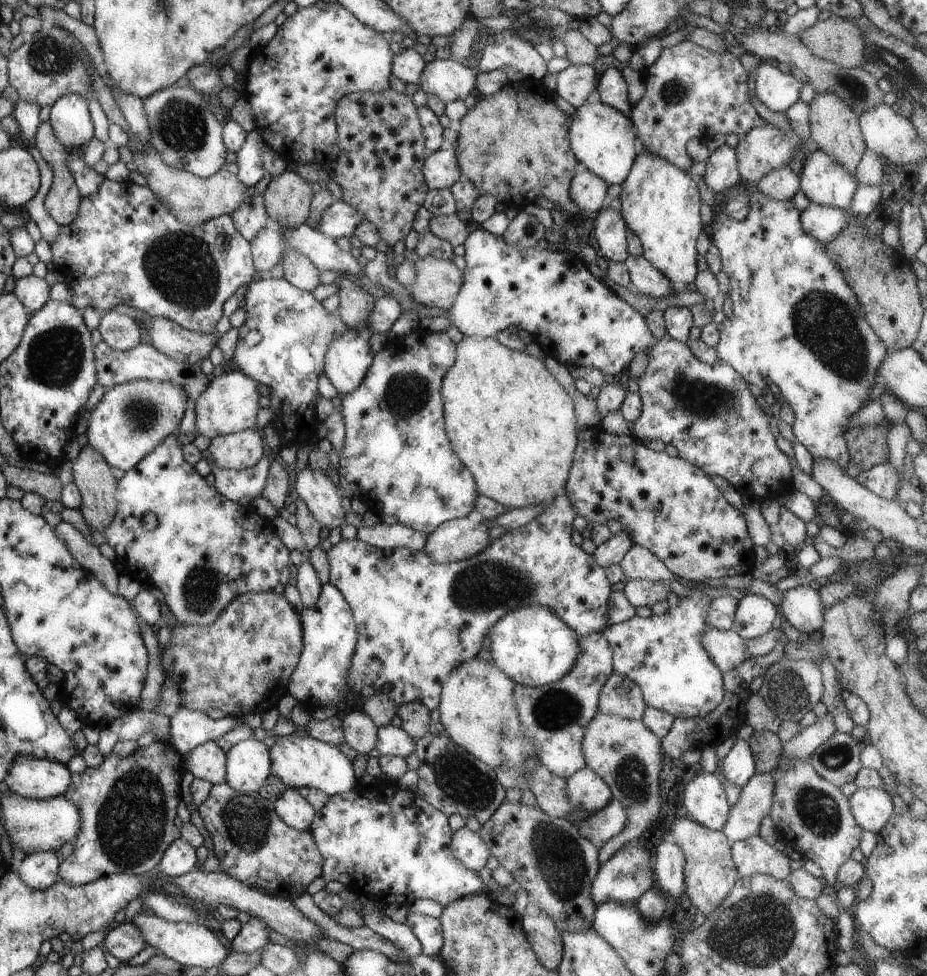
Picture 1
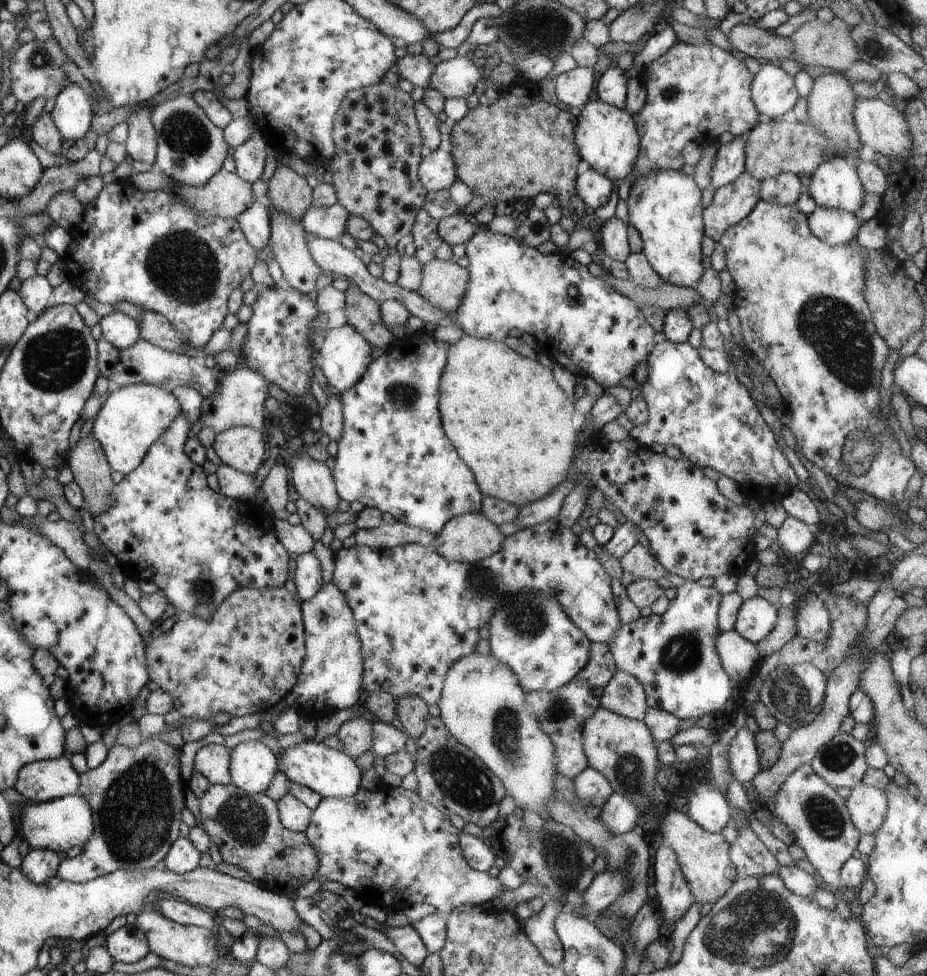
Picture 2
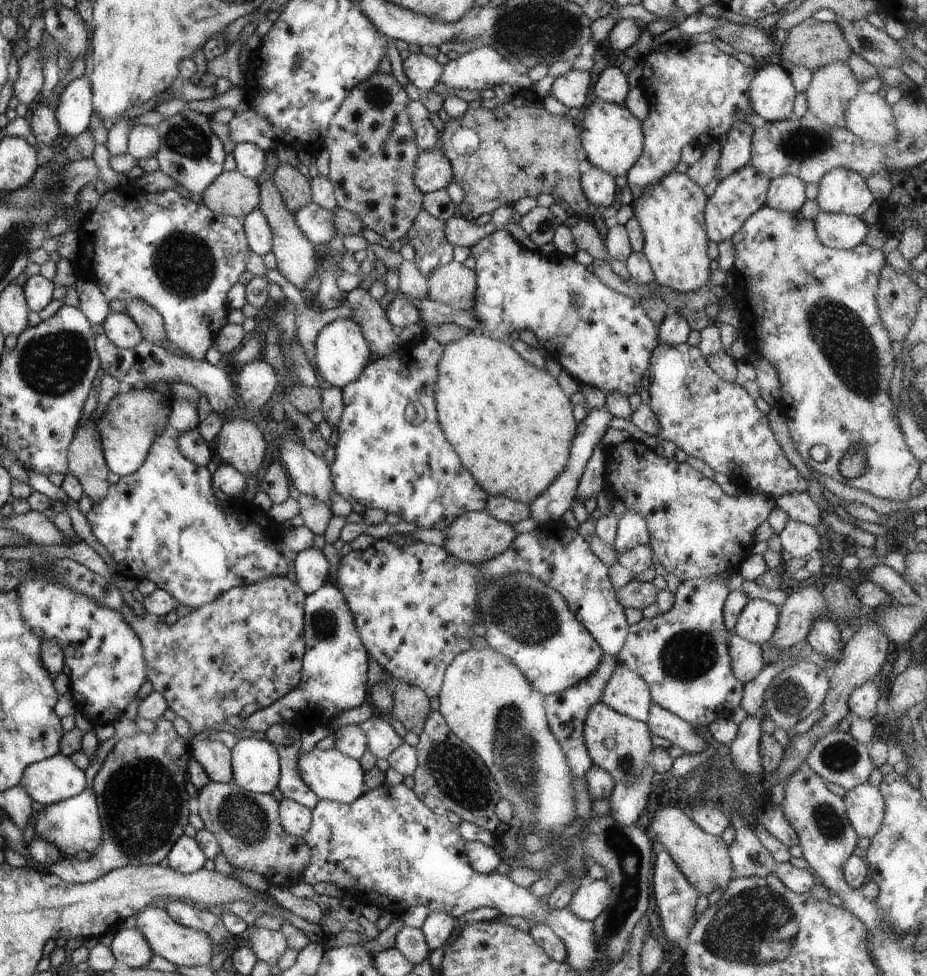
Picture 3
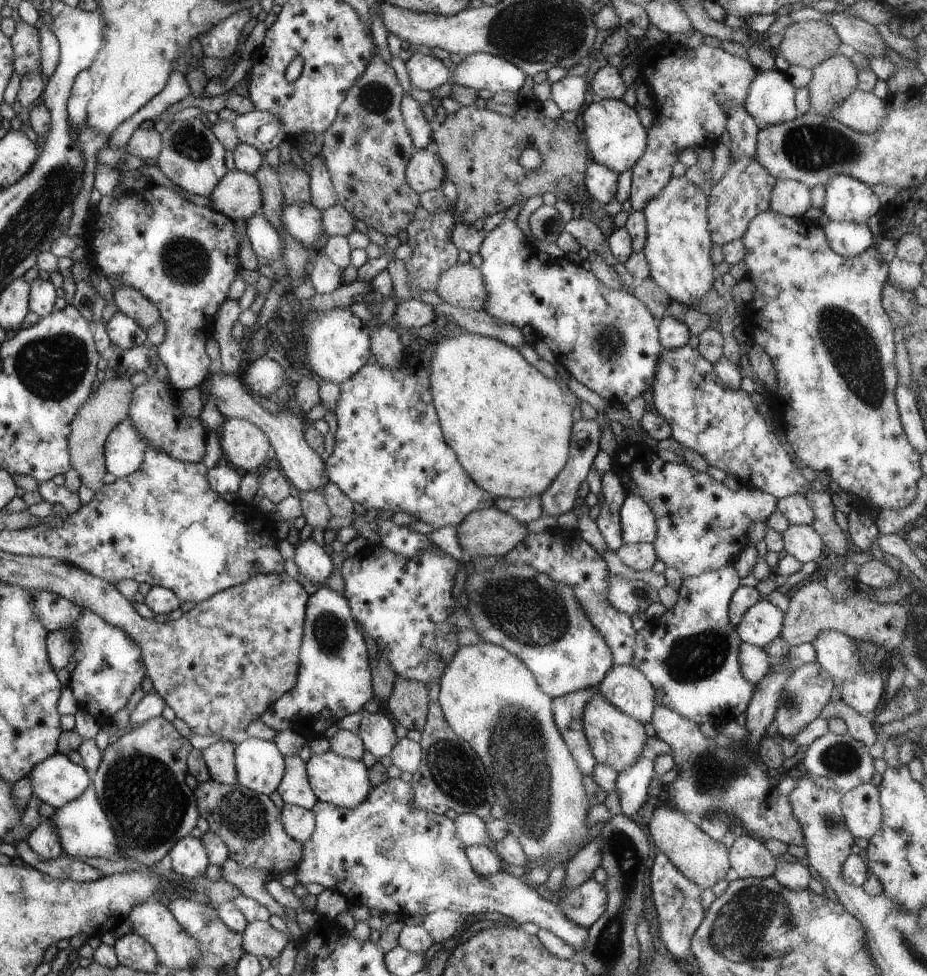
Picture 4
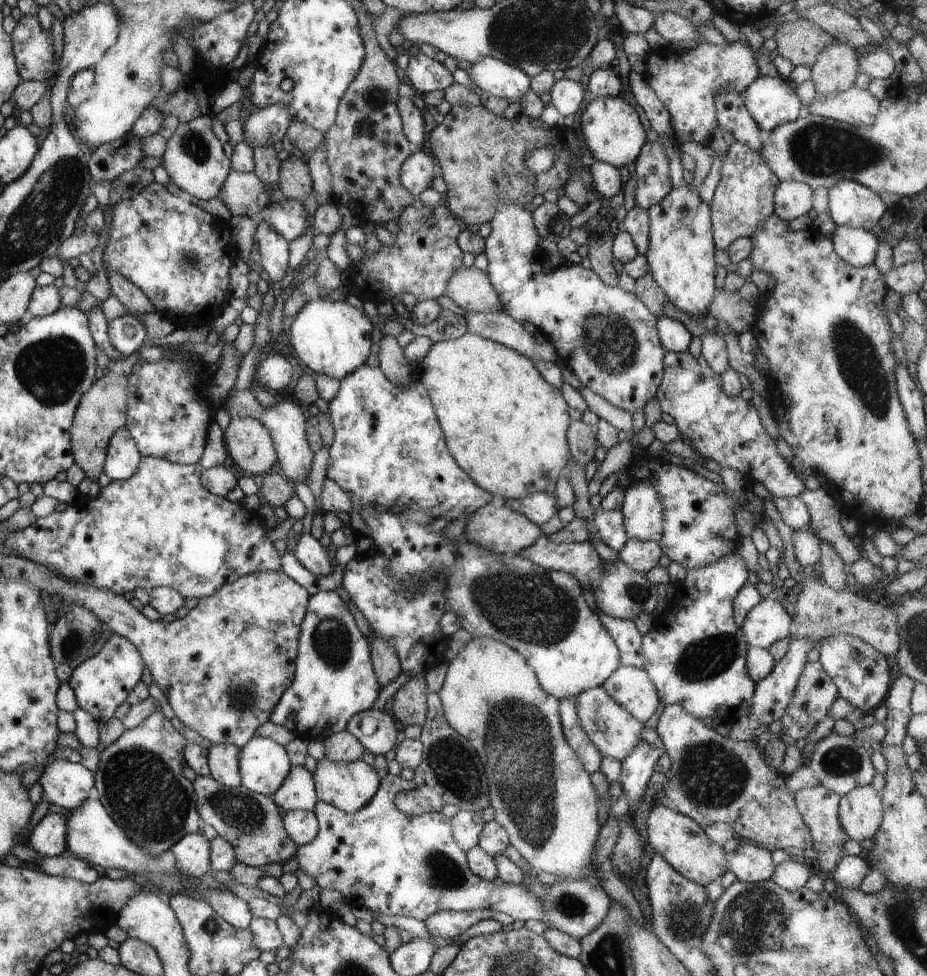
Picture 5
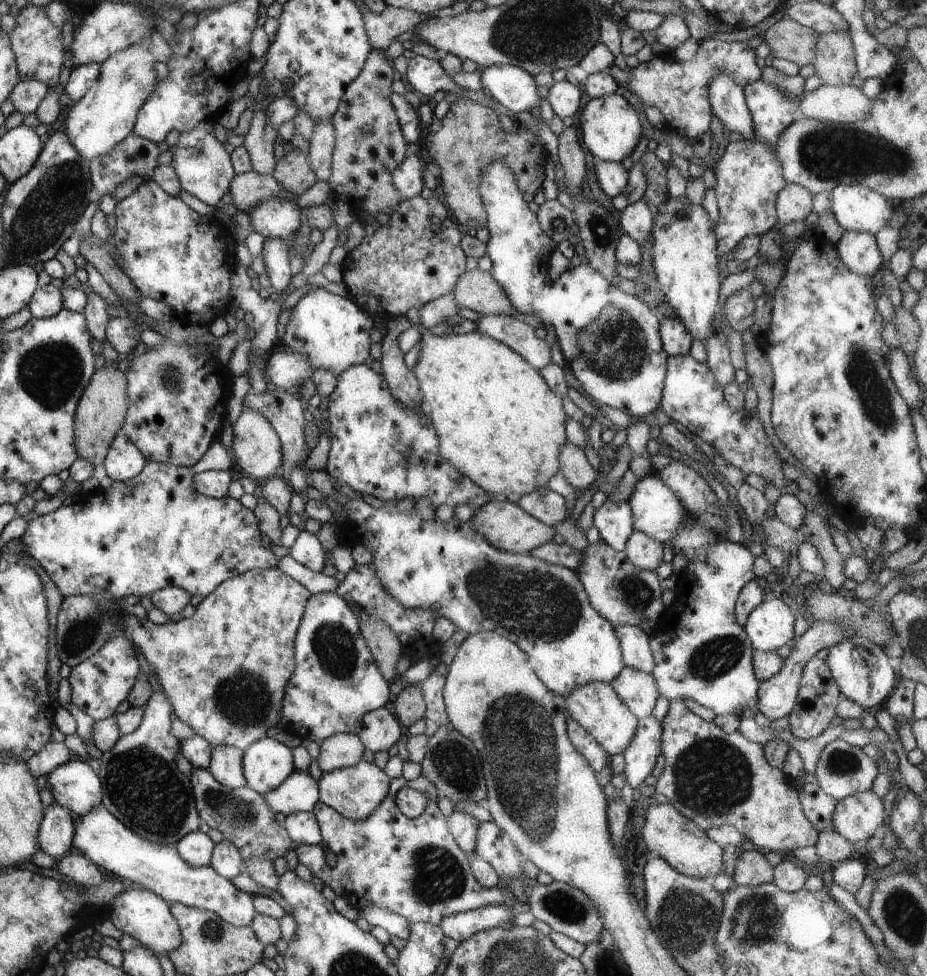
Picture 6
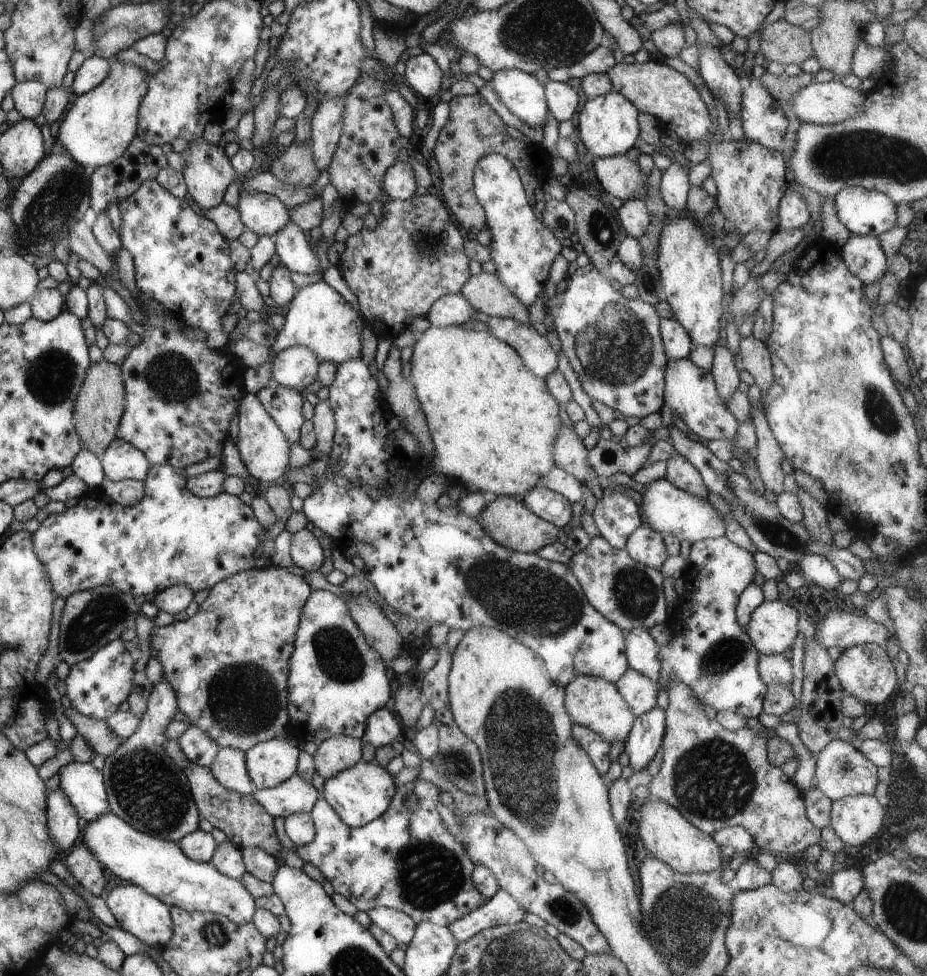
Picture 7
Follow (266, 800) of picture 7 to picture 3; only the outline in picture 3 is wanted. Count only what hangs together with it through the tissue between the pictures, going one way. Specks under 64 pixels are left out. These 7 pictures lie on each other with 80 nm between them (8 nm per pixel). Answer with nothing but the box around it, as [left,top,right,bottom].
[275,740,319,810]

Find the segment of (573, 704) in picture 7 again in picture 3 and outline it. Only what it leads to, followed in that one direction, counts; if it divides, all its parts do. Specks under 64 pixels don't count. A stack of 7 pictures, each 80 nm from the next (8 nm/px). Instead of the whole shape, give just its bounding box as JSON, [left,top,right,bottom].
[583,701,657,785]

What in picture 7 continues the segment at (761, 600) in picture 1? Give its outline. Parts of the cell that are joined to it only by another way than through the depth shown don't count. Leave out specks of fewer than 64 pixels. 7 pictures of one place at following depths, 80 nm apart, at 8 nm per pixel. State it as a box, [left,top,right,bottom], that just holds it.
[744,598,798,655]

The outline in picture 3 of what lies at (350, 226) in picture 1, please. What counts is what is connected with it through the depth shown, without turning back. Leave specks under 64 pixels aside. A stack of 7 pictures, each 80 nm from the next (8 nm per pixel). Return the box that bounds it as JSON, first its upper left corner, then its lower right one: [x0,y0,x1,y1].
[294,202,340,245]

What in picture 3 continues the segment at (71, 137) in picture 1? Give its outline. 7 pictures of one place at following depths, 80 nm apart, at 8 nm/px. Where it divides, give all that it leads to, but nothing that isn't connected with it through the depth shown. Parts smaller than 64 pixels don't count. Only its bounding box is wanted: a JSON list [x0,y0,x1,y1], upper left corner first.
[54,74,95,139]

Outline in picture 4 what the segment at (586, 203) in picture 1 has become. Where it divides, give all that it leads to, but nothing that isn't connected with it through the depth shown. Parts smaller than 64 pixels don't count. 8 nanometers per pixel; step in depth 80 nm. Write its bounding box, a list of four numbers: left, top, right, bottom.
[585,161,618,206]

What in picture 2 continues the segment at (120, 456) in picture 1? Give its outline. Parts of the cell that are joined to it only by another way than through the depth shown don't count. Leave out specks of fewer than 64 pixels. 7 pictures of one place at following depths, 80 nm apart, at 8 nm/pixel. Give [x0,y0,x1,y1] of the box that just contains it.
[91,383,180,475]

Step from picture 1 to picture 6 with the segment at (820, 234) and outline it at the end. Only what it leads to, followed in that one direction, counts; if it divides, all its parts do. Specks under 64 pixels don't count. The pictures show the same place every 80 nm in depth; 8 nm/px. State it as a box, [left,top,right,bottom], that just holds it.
[835,231,884,277]

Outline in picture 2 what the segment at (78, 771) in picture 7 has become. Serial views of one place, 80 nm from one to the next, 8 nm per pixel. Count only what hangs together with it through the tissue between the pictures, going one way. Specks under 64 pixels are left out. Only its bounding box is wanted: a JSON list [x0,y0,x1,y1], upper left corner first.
[14,755,80,803]

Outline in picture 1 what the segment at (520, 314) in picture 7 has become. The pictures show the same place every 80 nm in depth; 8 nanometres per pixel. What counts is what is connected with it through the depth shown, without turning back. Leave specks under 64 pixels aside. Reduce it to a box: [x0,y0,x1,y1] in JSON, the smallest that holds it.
[409,256,463,312]

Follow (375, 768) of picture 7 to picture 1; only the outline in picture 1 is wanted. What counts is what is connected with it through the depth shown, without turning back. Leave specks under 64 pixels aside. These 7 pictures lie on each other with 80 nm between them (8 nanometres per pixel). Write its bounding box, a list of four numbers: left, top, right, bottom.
[269,735,359,796]

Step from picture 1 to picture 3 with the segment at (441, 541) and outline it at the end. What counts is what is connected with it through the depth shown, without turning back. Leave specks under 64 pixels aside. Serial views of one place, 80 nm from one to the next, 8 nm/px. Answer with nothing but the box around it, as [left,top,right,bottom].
[442,510,518,564]

